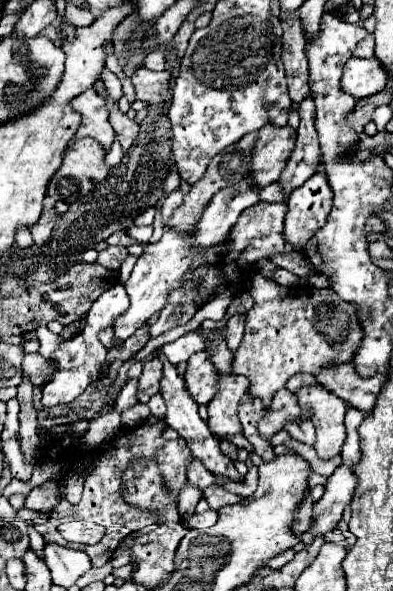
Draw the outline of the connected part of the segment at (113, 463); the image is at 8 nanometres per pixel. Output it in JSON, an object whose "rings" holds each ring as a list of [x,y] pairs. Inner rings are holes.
{"rings":[[[150,417],[150,421],[146,421],[146,425],[130,431],[128,435],[126,433],[118,433],[116,437],[116,447],[120,447],[120,455],[116,457],[108,457],[106,453],[102,453],[94,465],[94,469],[90,471],[90,475],[86,477],[86,483],[84,483],[84,495],[82,495],[82,501],[78,505],[70,505],[68,501],[60,501],[60,505],[50,513],[50,519],[44,523],[44,525],[34,525],[36,531],[42,533],[42,537],[48,541],[48,543],[58,543],[58,545],[68,545],[68,547],[76,547],[76,549],[82,549],[90,555],[90,560],[94,567],[102,567],[110,557],[114,554],[118,545],[128,537],[130,533],[136,533],[140,531],[142,527],[146,525],[154,525],[158,521],[158,515],[152,513],[152,511],[146,511],[146,509],[132,509],[130,503],[124,503],[122,501],[122,475],[124,471],[130,467],[132,463],[132,457],[138,457],[141,450],[144,450],[147,446],[161,447],[160,442],[162,440],[162,431],[164,431],[164,423],[158,421],[156,417]],[[58,517],[72,517],[74,521],[90,521],[90,523],[96,523],[96,525],[102,525],[106,531],[104,531],[104,539],[95,545],[70,545],[68,541],[62,539],[62,535],[58,533],[56,529],[56,521]]]}

